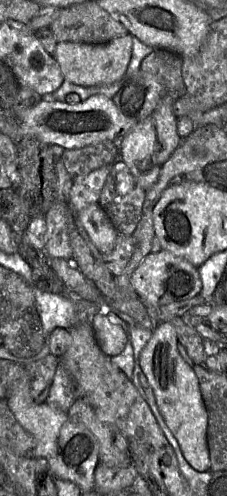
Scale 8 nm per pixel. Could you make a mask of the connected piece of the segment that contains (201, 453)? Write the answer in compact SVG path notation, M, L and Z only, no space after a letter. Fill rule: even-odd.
M170 321L159 322L140 354L140 366L153 390L157 407L175 436L184 458L199 471L210 469L207 444L208 414L202 399L198 378L177 349L177 333Z

